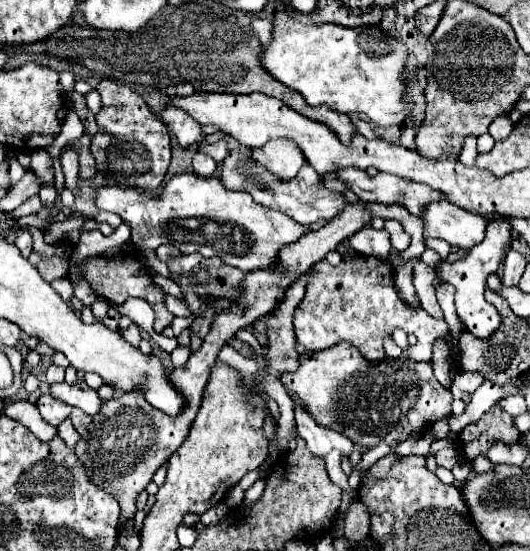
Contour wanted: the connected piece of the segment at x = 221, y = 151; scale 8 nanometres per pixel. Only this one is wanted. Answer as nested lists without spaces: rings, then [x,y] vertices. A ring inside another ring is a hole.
[[[218,139],[214,145],[206,145],[206,147],[200,147],[200,151],[202,153],[206,153],[206,155],[210,155],[214,161],[224,161],[224,157],[228,155],[228,143],[226,143],[226,139]]]

